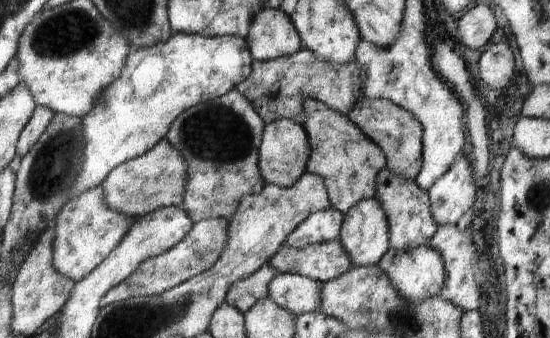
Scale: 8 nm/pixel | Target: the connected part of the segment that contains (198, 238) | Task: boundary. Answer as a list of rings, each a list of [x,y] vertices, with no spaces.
[[[211,218],[194,222],[193,229],[174,248],[167,250],[161,255],[147,258],[131,274],[127,281],[115,286],[106,295],[103,306],[112,303],[127,301],[132,297],[156,296],[174,289],[175,286],[194,278],[196,275],[206,273],[222,255],[229,240],[229,223],[227,219]]]

